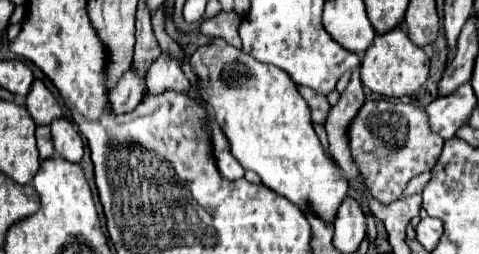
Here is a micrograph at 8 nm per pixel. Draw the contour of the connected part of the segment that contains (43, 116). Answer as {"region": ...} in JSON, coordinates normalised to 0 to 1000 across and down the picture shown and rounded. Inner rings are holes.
{"region":[[[84,311],[67,327],[67,358],[54,374],[54,429],[79,492],[100,492],[109,469],[134,453],[117,382]]]}

